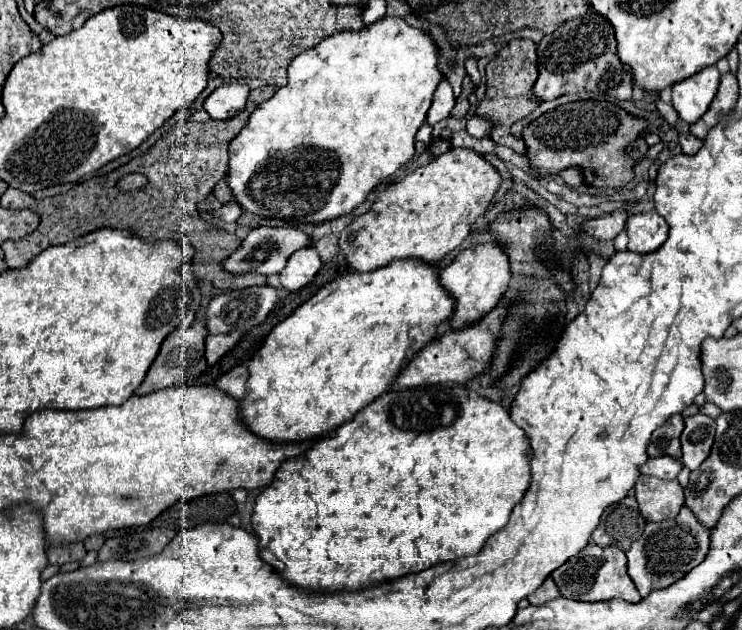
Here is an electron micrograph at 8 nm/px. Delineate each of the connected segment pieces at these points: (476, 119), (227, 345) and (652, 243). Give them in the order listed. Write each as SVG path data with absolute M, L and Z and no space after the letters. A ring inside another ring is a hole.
M472 115L468 119L468 125L466 125L466 131L470 137L476 137L476 139L488 139L490 133L494 131L496 123L492 119L486 119L486 117L480 117L480 115Z
M226 333L226 335L208 335L206 337L206 361L208 365L216 365L236 343L240 341L238 333Z
M656 211L638 213L628 217L628 251L652 253L660 249L668 239L668 223Z

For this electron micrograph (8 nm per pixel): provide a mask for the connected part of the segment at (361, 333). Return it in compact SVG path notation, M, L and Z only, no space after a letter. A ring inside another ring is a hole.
M396 259L387 266L379 268L368 273L350 272L330 283L326 283L312 299L308 299L304 305L300 305L288 319L284 319L282 323L278 323L270 335L266 337L266 341L262 343L262 347L254 353L254 357L250 359L250 379L248 379L248 395L242 399L240 403L240 413L244 417L244 421L248 423L248 427L256 433L262 435L266 439L272 441L304 441L310 439L314 435L324 435L324 433L332 433L336 431L342 423L350 421L354 413L358 413L360 409L364 409L366 405L370 405L376 397L380 397L382 393L386 393L392 385L392 381L396 379L398 371L414 357L414 353L418 349L422 349L426 343L430 343L430 339L436 335L438 327L444 325L452 315L454 315L454 297L440 285L440 269L435 265L430 265L416 259Z

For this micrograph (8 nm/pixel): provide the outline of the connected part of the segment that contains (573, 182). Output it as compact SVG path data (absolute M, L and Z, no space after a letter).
M572 167L572 169L562 169L562 173L558 173L562 177L562 181L574 189L582 187L584 185L584 177L582 177L582 171L578 167Z

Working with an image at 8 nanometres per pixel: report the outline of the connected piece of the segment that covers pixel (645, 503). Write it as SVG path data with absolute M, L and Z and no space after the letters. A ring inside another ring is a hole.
M640 475L634 485L634 495L638 499L640 513L646 521L666 521L674 519L684 505L684 493L680 483L654 479Z

